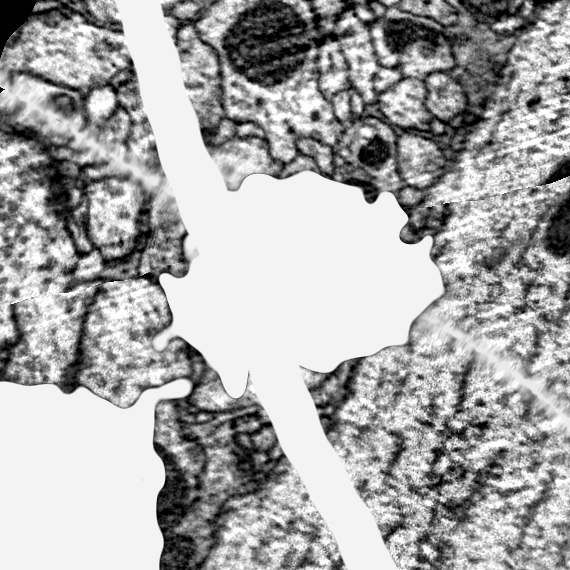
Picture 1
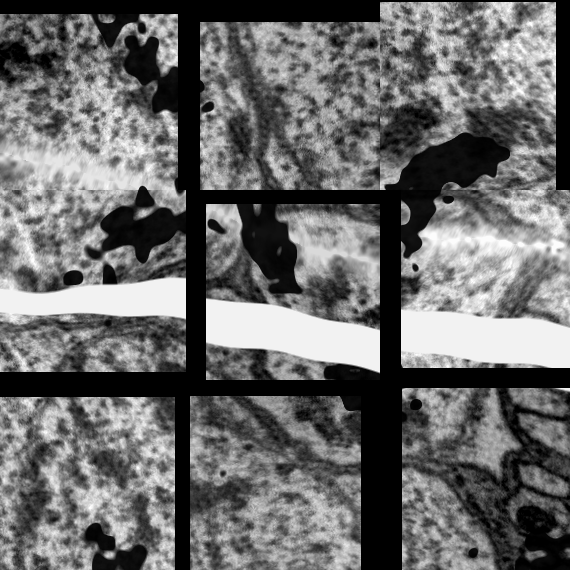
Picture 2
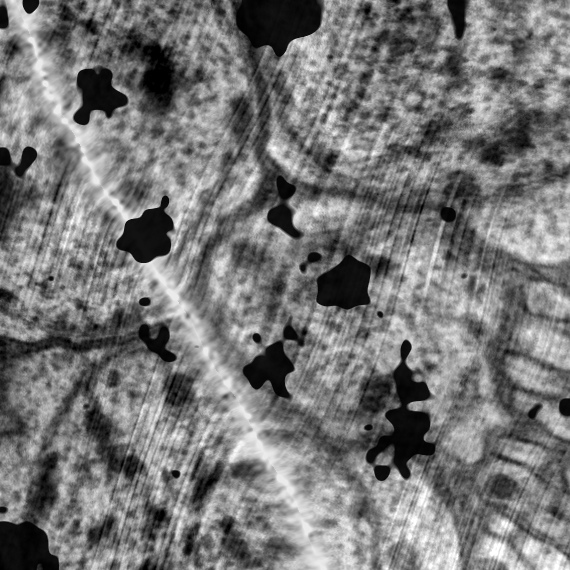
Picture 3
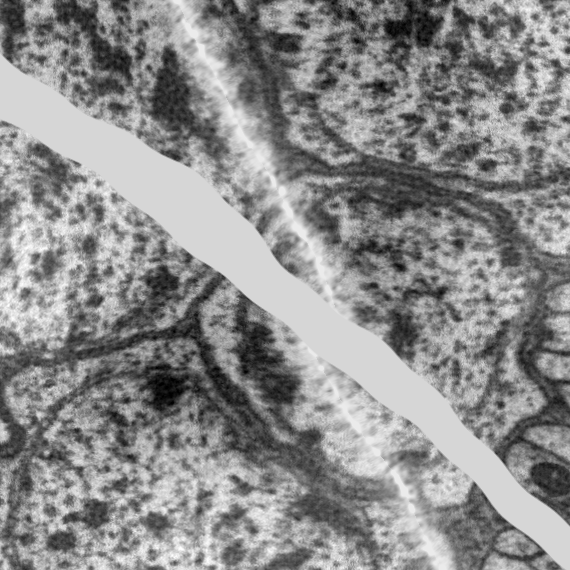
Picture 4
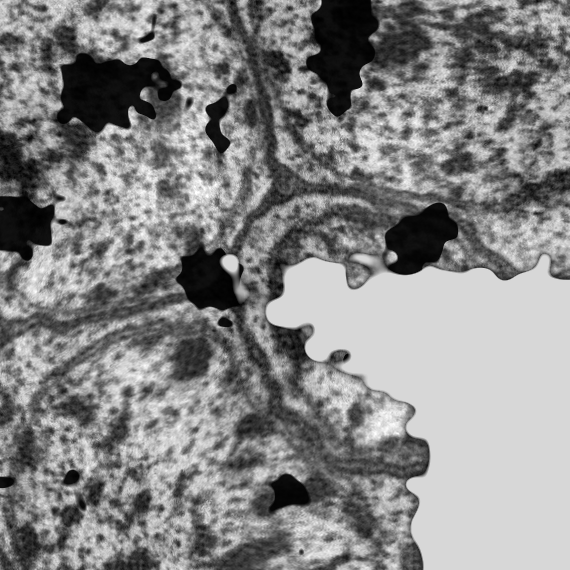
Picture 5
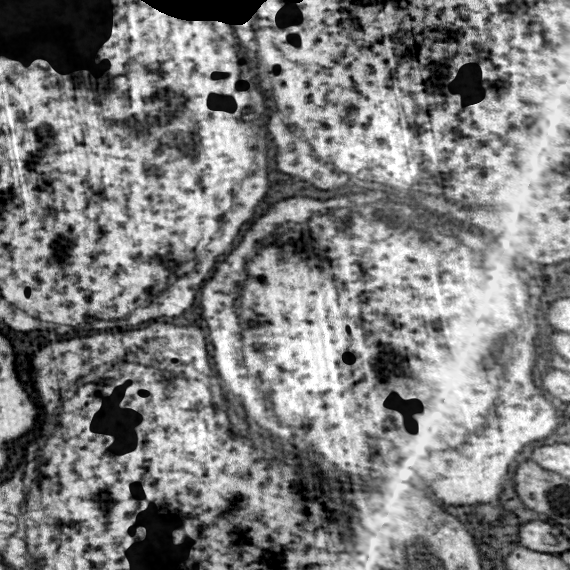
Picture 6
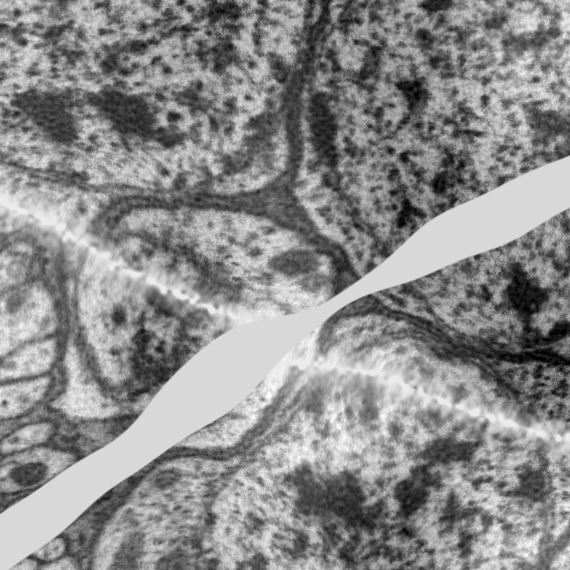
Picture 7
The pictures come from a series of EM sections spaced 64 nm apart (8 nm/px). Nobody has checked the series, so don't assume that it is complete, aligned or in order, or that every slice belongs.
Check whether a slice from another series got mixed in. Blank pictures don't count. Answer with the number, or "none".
1

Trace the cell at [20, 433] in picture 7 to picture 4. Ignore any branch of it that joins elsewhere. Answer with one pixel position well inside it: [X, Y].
[565, 443]

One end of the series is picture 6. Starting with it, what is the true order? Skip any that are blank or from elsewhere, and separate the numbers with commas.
6, 4, 5, 3, 2, 7

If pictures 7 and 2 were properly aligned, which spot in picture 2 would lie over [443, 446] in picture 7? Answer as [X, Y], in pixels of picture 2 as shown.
[107, 455]

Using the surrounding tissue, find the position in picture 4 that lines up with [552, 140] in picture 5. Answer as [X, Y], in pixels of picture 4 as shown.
[553, 128]

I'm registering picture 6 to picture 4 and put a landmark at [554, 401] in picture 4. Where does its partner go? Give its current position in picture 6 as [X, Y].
[558, 419]

